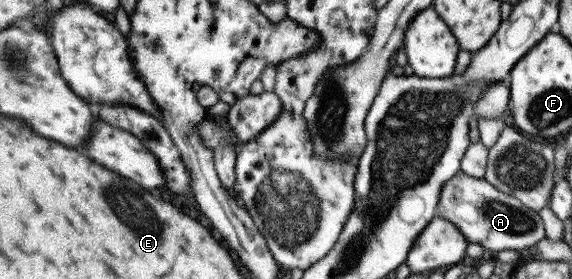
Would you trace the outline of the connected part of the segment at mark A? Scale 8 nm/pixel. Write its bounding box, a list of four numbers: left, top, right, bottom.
[435,171,545,255]

